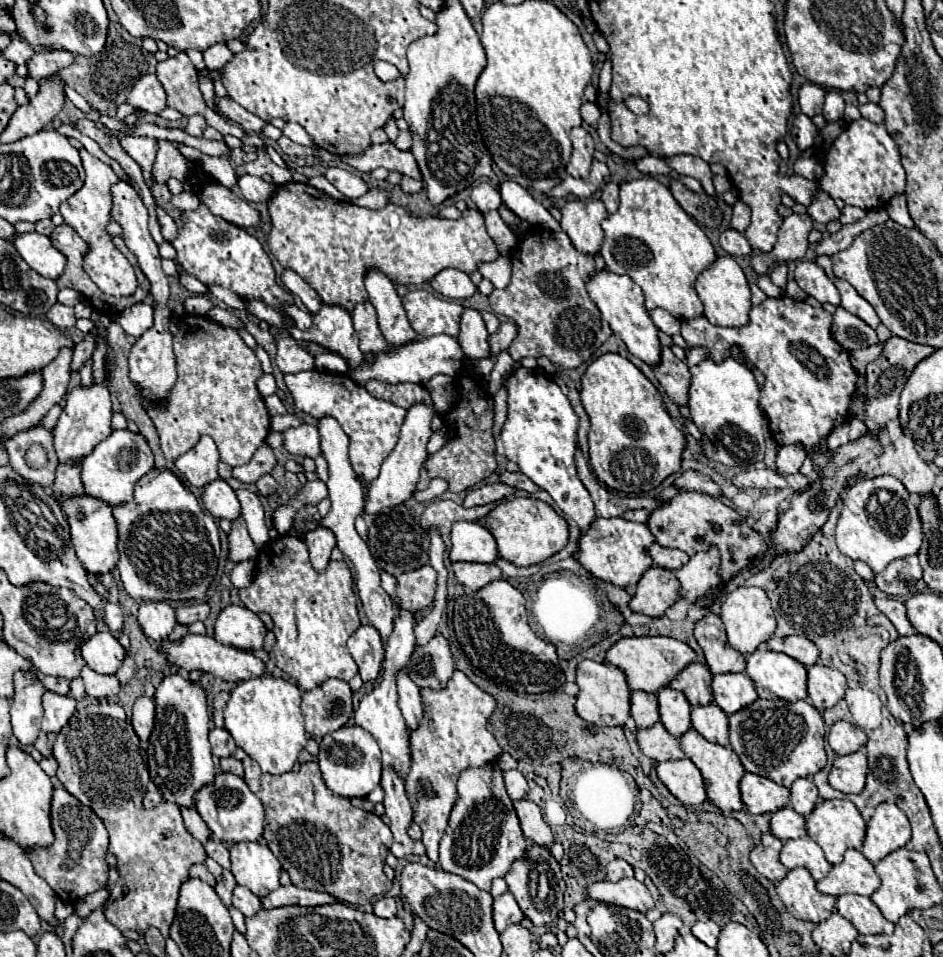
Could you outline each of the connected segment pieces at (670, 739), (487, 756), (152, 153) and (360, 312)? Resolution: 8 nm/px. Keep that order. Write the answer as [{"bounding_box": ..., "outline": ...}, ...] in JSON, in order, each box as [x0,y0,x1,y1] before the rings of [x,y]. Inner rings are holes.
[{"bounding_box":[636,722,684,762],"outline":[[[656,722],[650,728],[638,728],[636,738],[638,738],[640,750],[656,762],[684,758],[680,746],[678,746],[678,738],[668,734],[660,722]]]},{"bounding_box":[406,670,502,862],"outline":[[[456,670],[442,690],[422,690],[422,704],[424,720],[418,730],[412,730],[410,734],[414,762],[406,778],[406,792],[414,810],[414,822],[424,832],[422,844],[426,846],[426,856],[436,862],[438,842],[446,830],[446,822],[454,806],[454,782],[458,780],[458,774],[470,766],[486,766],[496,762],[502,748],[486,728],[496,700],[472,684],[464,672]]]},{"bounding_box":[120,136,158,186],"outline":[[[126,136],[120,140],[122,148],[140,164],[148,166],[148,176],[144,176],[146,186],[152,186],[152,166],[156,160],[156,150],[158,150],[158,140],[148,138],[148,136]]]},{"bounding_box":[352,302,388,354],"outline":[[[360,302],[354,306],[352,310],[352,320],[354,320],[354,328],[358,332],[360,338],[360,350],[364,354],[372,352],[378,354],[378,350],[388,350],[388,342],[382,336],[378,322],[376,322],[376,310],[370,302]]]}]

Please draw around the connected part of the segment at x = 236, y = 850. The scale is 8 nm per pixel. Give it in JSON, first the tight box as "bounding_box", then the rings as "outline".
{"bounding_box":[230,842,282,898],"outline":[[[238,842],[230,848],[232,874],[240,886],[250,888],[258,898],[280,886],[282,866],[266,842]]]}

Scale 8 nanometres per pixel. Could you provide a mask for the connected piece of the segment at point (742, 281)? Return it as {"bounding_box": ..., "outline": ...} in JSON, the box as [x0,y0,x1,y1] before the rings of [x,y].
{"bounding_box":[696,258,752,328],"outline":[[[718,258],[708,270],[704,270],[696,280],[696,292],[704,304],[704,316],[716,324],[716,326],[730,326],[740,328],[748,324],[748,312],[752,308],[750,304],[750,288],[748,280],[738,266],[736,260],[722,260]]]}

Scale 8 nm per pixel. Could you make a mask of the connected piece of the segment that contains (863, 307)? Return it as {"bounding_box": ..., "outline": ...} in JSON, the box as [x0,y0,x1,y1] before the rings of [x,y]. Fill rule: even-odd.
{"bounding_box":[834,280,880,328],"outline":[[[834,280],[834,284],[836,284],[836,288],[838,288],[840,296],[842,296],[840,306],[842,306],[844,310],[856,314],[858,318],[862,318],[862,320],[864,320],[868,326],[872,326],[872,328],[876,328],[876,326],[880,324],[880,318],[876,316],[874,308],[854,290],[852,284],[848,284],[846,280]]]}

